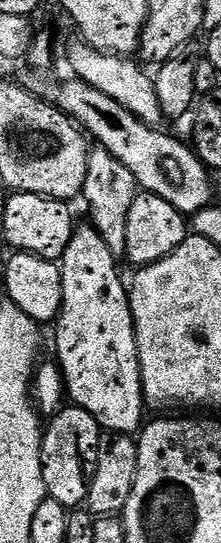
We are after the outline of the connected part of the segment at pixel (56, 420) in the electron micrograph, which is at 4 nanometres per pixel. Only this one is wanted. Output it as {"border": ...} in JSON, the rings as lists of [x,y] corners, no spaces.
{"border":[[[75,406],[61,407],[60,411],[47,421],[43,429],[42,478],[46,482],[48,496],[62,502],[69,510],[76,510],[88,499],[88,484],[98,466],[98,446],[102,429],[100,424],[86,410]]]}

